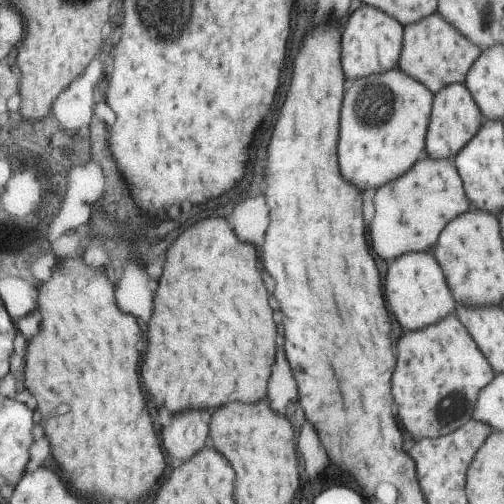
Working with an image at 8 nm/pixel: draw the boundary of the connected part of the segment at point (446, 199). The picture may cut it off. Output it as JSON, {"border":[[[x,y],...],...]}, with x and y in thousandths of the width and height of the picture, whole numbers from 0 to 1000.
{"border":[[[849,310],[829,319],[794,355],[756,371],[742,389],[742,409],[746,413],[742,413],[742,437],[734,444],[734,484],[742,488],[742,504],[750,504],[762,516],[782,518],[806,502],[857,500],[881,450],[937,413],[903,323],[893,315],[859,315]]]}

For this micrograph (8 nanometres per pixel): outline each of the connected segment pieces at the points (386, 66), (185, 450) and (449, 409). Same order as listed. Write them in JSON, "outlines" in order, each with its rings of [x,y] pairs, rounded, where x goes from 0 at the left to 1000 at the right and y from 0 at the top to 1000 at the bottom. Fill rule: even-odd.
{"outlines":[[[[718,12],[694,28],[679,60],[679,131],[687,131],[687,155],[726,155],[734,147],[758,147],[792,131],[802,99],[804,54],[762,22]]],[[[397,817],[351,821],[337,833],[337,849],[325,853],[329,897],[357,917],[377,913],[409,885],[413,849],[413,833]]],[[[905,623],[829,659],[810,659],[790,679],[790,742],[782,742],[782,790],[790,790],[790,829],[821,873],[881,867],[937,835],[948,780],[972,762],[982,742],[927,651]]]]}

